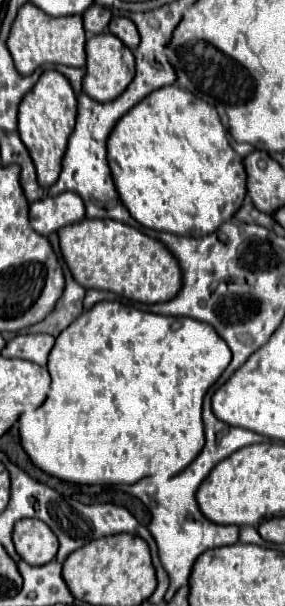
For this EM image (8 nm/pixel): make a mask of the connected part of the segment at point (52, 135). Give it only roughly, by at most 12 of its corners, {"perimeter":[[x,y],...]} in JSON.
{"perimeter":[[45,71],[19,105],[19,135],[39,183],[53,185],[77,119],[77,95]]}

